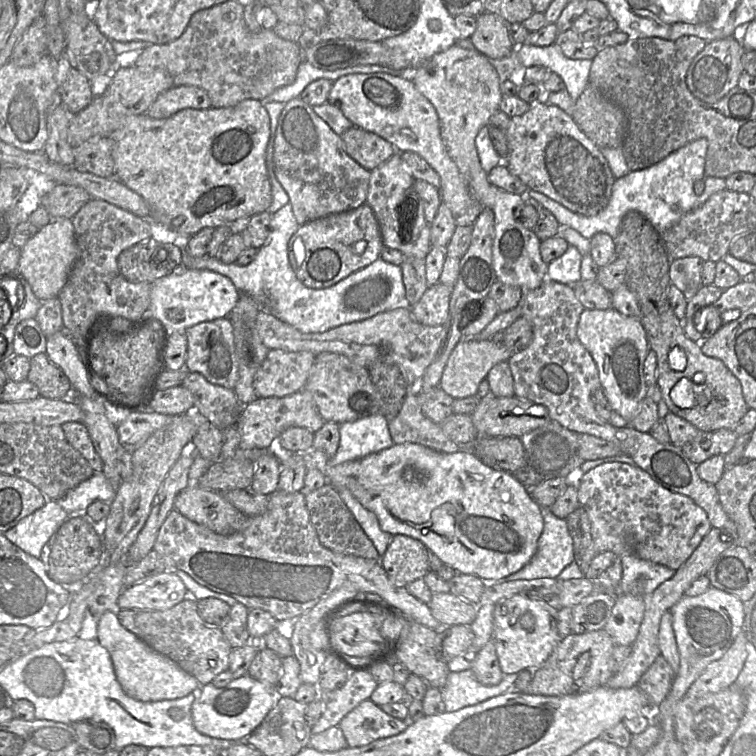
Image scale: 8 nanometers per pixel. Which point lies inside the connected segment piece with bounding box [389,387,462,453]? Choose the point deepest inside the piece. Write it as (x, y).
(410, 425)

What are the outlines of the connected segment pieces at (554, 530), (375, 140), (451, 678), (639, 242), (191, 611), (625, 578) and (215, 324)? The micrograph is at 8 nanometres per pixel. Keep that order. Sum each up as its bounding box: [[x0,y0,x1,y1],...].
[[486,508,574,583],[341,126,397,171],[440,669,519,712],[615,211,749,431],[119,596,232,686],[616,554,675,597],[185,317,239,389]]

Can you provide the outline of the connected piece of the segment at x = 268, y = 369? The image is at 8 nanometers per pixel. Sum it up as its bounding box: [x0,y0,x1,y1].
[254,349,316,398]

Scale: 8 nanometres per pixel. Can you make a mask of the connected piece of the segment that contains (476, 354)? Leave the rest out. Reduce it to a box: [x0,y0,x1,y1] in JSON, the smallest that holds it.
[439,338,515,399]

